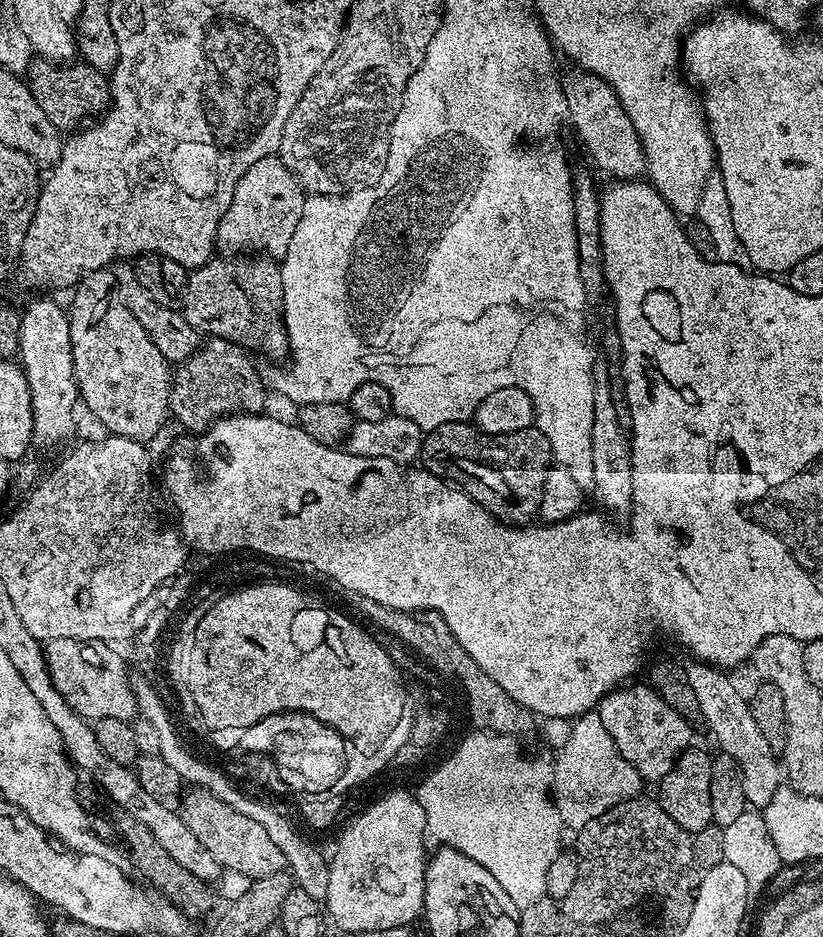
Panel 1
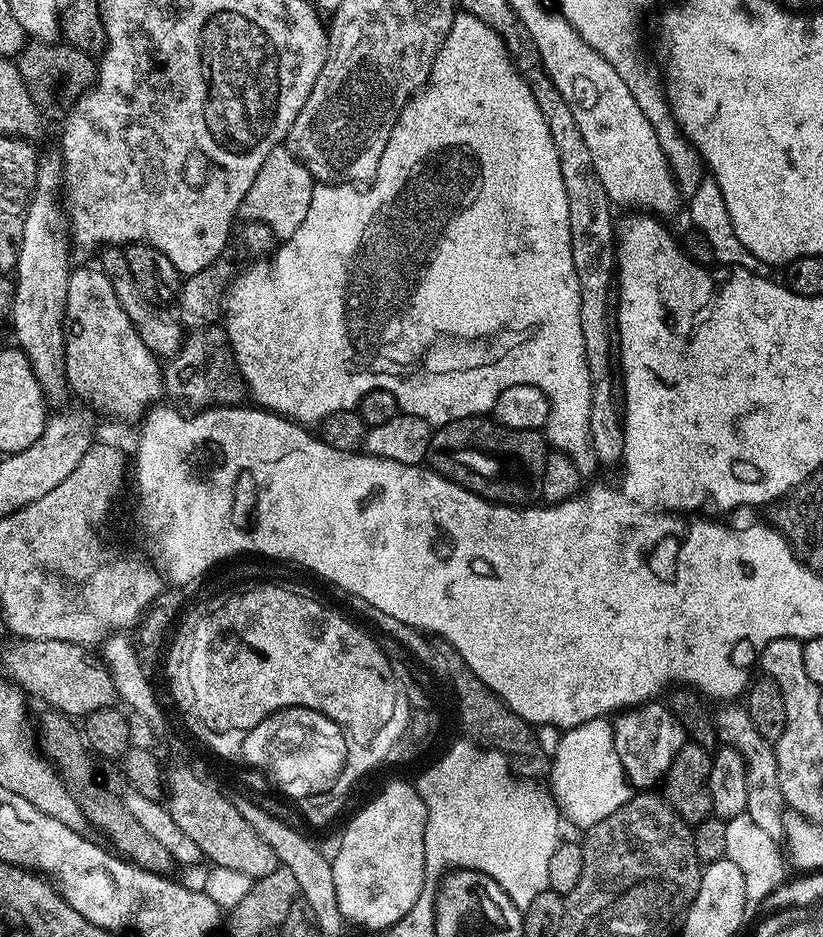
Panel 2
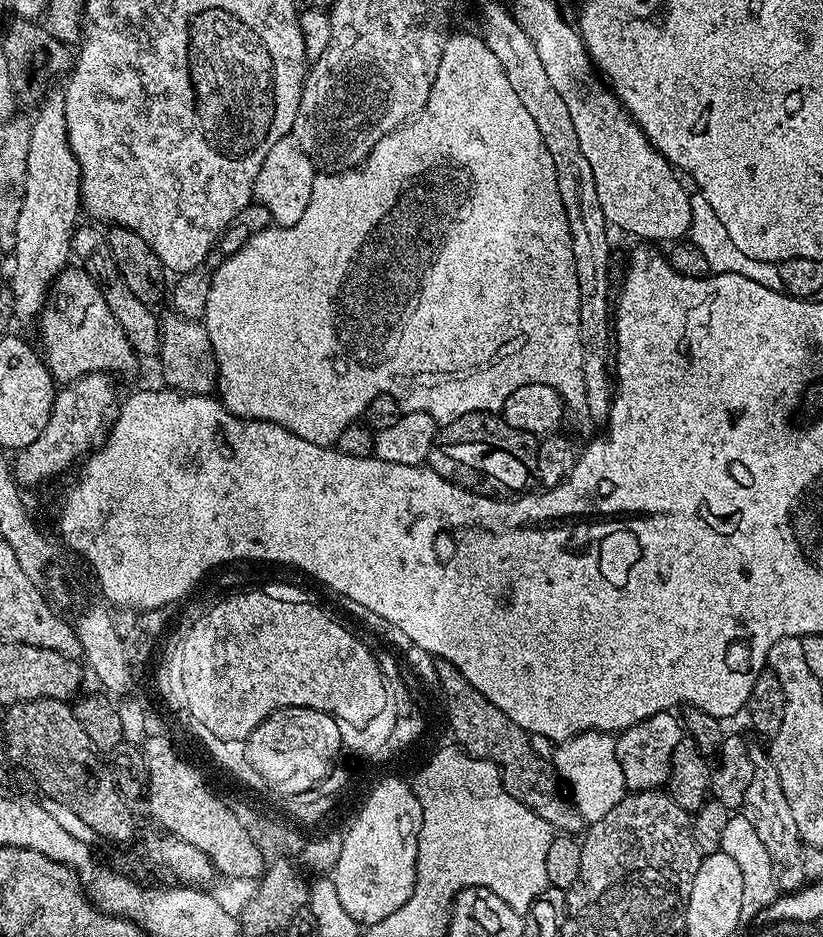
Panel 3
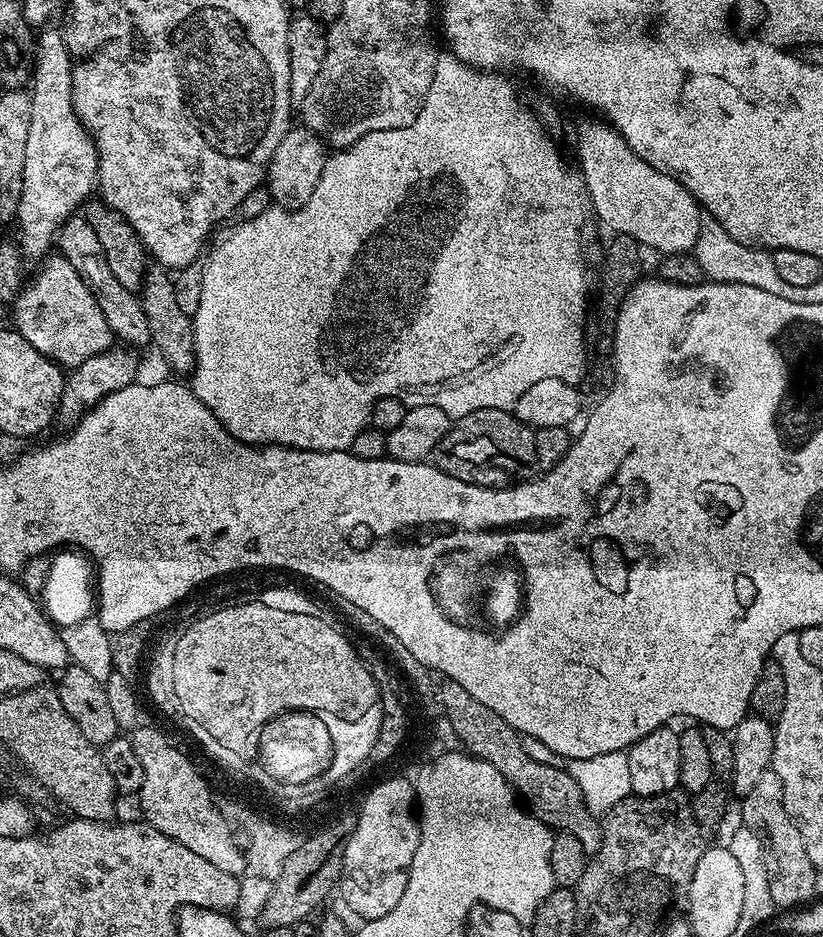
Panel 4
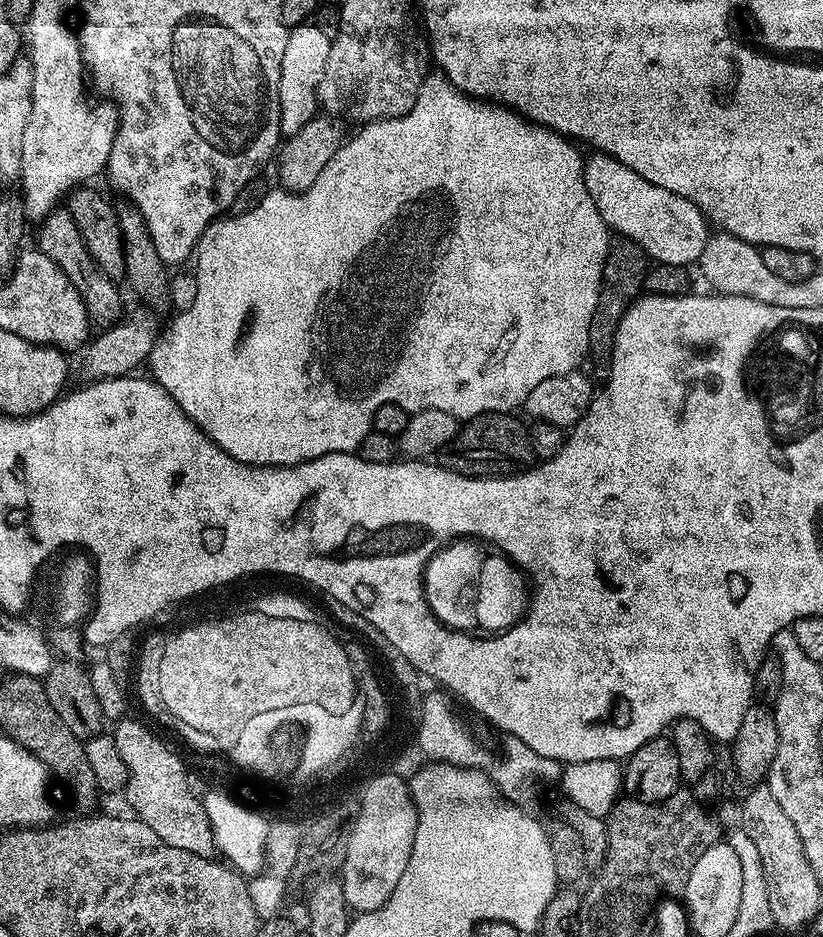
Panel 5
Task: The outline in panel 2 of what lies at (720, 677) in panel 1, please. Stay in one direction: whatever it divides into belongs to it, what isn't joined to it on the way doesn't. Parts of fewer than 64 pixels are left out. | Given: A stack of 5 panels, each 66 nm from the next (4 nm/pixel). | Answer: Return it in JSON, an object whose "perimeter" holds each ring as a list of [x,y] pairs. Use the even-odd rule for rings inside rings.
{"perimeter":[[[728,702],[715,709],[714,717],[719,743],[721,745],[738,750],[746,762],[746,806],[747,813],[758,822],[761,829],[770,834],[770,838],[779,841],[784,834],[784,818],[786,805],[782,786],[778,782],[778,762],[776,761],[776,749],[773,741],[762,738],[758,734],[758,726],[748,716],[747,707],[739,703]]]}

